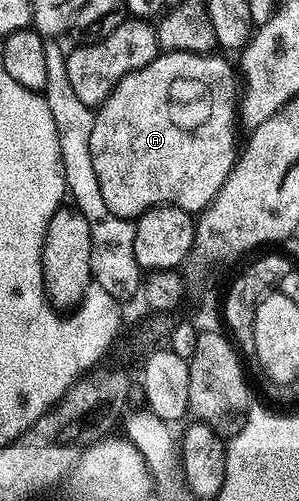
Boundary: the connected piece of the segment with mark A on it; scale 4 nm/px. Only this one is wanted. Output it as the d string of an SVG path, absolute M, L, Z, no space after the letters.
M160 52L153 63L125 75L98 106L93 135L89 135L89 155L93 155L93 171L97 171L101 196L113 215L138 219L154 205L176 205L198 215L221 191L237 156L237 91L235 95L235 73L230 63L215 56Z

